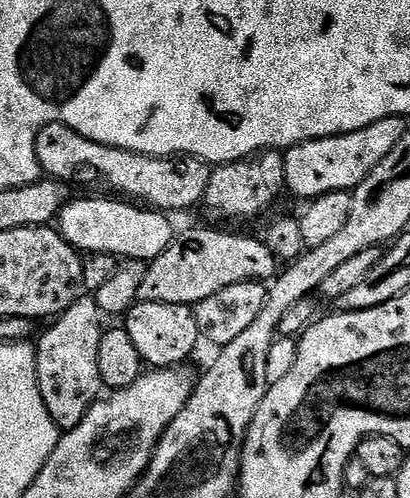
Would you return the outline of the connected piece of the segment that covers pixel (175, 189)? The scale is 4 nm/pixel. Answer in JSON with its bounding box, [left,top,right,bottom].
[34,124,212,214]

